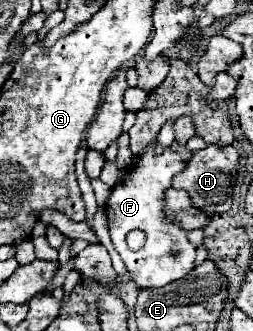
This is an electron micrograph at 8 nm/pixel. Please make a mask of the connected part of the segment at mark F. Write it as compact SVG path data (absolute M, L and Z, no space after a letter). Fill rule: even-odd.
M155 142L149 146L149 150L141 156L137 156L137 162L129 168L129 180L121 186L115 186L111 190L111 196L107 200L107 224L109 224L109 236L115 246L115 250L121 254L133 282L141 288L159 288L173 280L183 278L189 270L193 270L195 264L195 246L187 240L187 232L181 230L175 222L163 216L163 190L171 186L171 178L179 174L187 160L173 154L171 150L165 150L161 156L153 154ZM141 228L147 234L145 248L133 252L125 244L125 234L129 230Z

